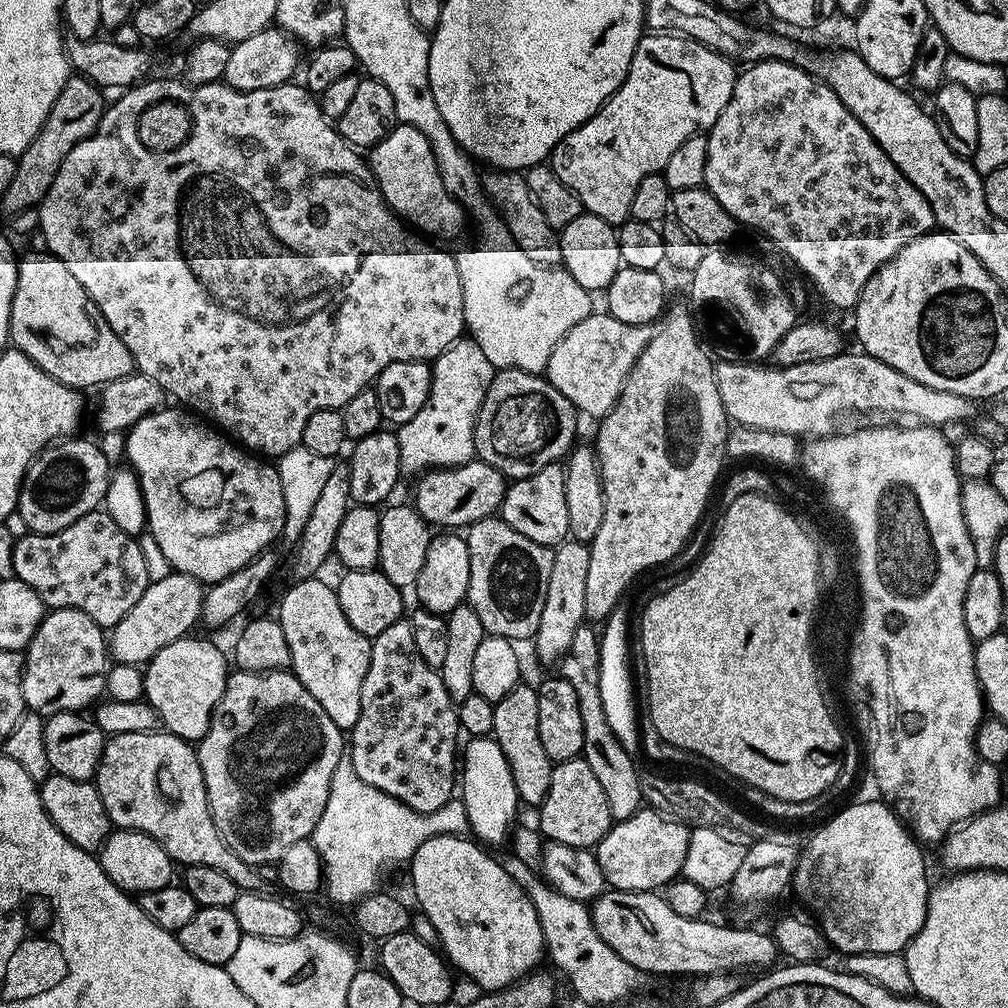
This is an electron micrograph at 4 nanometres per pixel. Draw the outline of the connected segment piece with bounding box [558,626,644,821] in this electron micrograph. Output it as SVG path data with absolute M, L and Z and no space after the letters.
M581 626L570 642L570 650L558 661L559 679L574 686L578 698L578 710L582 714L582 758L594 770L602 790L606 790L606 802L610 806L613 821L625 820L640 811L644 795L640 789L640 772L634 761L633 753L627 752L618 742L610 722L606 722L606 706L602 706L602 686L600 685L600 638L597 629Z

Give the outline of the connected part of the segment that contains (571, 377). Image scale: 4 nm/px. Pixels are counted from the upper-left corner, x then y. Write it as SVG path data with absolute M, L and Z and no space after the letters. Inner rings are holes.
M593 314L582 318L554 346L548 359L546 379L573 404L577 413L603 418L618 402L626 378L634 362L650 342L653 329L642 324L618 322L618 318L607 314Z

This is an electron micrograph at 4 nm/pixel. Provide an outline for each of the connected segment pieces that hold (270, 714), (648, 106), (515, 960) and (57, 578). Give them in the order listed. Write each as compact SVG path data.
M236 670L229 675L226 690L212 711L210 726L195 749L206 782L206 798L214 826L238 858L255 866L276 864L294 842L311 837L318 826L318 818L322 818L322 810L326 810L334 770L346 752L346 736L341 728L330 722L330 714L314 702L310 690L306 690L290 670Z
M645 34L640 37L630 62L630 70L620 89L580 128L575 128L558 146L554 146L550 167L574 194L578 194L581 209L597 215L608 224L619 226L632 215L634 190L647 176L663 173L670 154L686 142L686 138L707 133L718 122L718 114L730 102L738 68L722 54L694 42L688 36L675 34Z
M435 836L422 842L410 861L412 892L420 903L419 911L434 924L443 955L453 965L456 963L480 990L495 990L527 976L539 965L536 963L540 959L545 959L546 953L542 926L538 926L538 914L534 914L530 898L526 898L522 886L506 874L503 863L487 856L482 849L475 839L464 836Z
M97 510L78 518L66 530L37 536L35 534L24 534L17 539L14 546L14 577L26 582L42 599L49 609L53 608L73 608L82 610L82 614L90 614L94 622L98 622L100 627L110 630L142 598L142 594L150 583L146 574L146 558L142 558L140 541L135 536L128 536L110 518L104 510Z

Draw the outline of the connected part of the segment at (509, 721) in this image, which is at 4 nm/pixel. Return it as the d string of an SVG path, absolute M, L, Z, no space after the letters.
M521 682L514 690L510 690L510 694L506 694L506 698L495 701L491 735L509 763L519 799L525 805L539 806L546 798L546 790L550 790L554 762L546 754L542 738L538 738L538 691L533 685L531 688L527 682Z

